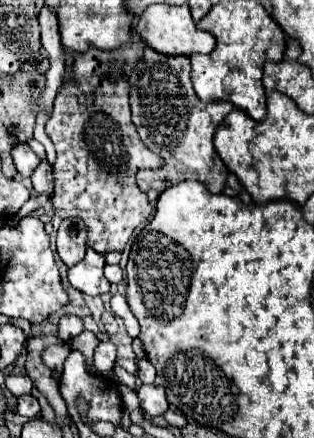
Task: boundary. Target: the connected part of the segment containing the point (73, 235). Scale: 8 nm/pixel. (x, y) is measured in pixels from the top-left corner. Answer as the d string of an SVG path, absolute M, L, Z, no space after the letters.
M67 218L57 230L57 254L67 264L73 266L83 260L87 248L87 228L79 218Z

